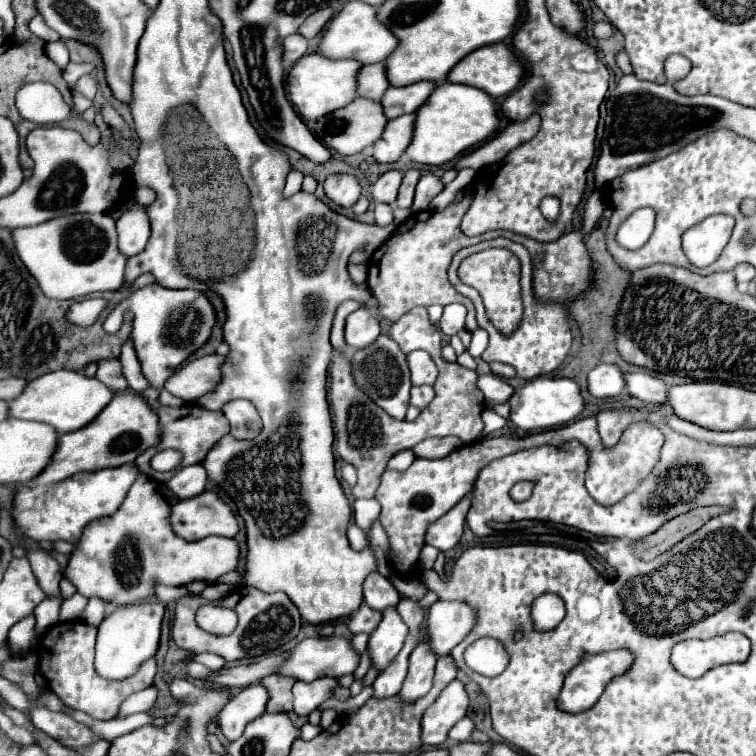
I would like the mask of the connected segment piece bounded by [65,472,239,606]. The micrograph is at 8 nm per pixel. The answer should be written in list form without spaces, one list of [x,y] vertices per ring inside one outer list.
[[[139,472],[119,510],[91,522],[83,530],[83,544],[81,540],[77,542],[65,568],[65,578],[85,598],[99,596],[105,602],[123,606],[151,596],[155,582],[165,586],[185,586],[195,580],[217,582],[223,574],[237,570],[239,544],[233,538],[207,536],[197,542],[187,542],[175,536],[169,516],[169,500],[157,492],[155,482],[147,474]]]

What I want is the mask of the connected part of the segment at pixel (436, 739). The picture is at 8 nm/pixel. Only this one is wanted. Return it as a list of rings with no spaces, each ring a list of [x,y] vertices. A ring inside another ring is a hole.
[[[453,680],[439,698],[425,710],[421,718],[421,742],[425,746],[441,746],[447,732],[465,716],[469,706],[467,692],[459,680]]]

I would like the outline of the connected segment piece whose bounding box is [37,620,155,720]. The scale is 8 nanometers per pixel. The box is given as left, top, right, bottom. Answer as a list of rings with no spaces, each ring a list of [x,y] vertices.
[[[81,620],[59,622],[51,626],[45,636],[39,640],[37,656],[39,656],[39,672],[45,676],[49,688],[61,698],[61,702],[73,710],[81,710],[95,720],[111,720],[115,718],[123,700],[127,700],[133,692],[145,690],[153,684],[155,676],[155,658],[145,660],[139,670],[131,678],[123,680],[107,680],[101,678],[95,670],[95,638],[97,628],[89,626]]]

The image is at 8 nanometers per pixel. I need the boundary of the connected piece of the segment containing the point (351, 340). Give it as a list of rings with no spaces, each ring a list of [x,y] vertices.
[[[357,310],[347,316],[345,326],[345,342],[353,350],[361,350],[369,344],[373,344],[381,334],[379,320],[371,316],[369,310]]]

